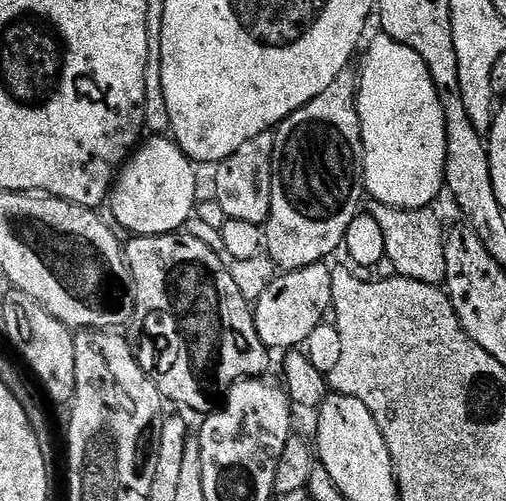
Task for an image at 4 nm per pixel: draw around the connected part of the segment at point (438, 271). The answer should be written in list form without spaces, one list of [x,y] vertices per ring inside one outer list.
[[[394,209],[380,210],[377,220],[385,237],[385,259],[396,276],[412,279],[417,283],[439,285],[447,278],[445,273],[445,231],[439,228],[439,219],[434,210],[420,209],[417,211],[397,211]]]

